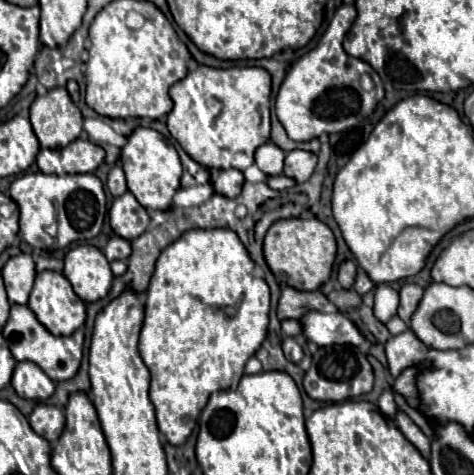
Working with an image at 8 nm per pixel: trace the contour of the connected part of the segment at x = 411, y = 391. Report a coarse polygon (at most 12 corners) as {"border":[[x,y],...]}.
{"border":[[407,368],[393,390],[403,394],[409,406],[419,408],[415,374],[419,368]]}

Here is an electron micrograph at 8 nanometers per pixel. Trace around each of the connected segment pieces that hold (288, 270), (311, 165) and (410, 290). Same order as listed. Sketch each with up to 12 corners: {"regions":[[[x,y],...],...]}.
{"regions":[[[317,218],[277,220],[265,262],[297,290],[331,278],[337,244]],[[293,150],[285,156],[289,178],[305,182],[317,164],[313,152]],[[405,284],[401,290],[399,318],[409,324],[423,288]]]}

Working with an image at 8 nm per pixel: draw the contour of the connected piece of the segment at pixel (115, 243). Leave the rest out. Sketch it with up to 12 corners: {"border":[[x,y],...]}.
{"border":[[113,236],[105,246],[109,262],[127,260],[131,256],[131,242]]}

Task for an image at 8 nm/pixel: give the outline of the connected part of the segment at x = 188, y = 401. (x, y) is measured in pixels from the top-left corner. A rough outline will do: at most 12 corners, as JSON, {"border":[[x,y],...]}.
{"border":[[223,228],[155,262],[139,354],[169,444],[235,390],[270,288]]}

